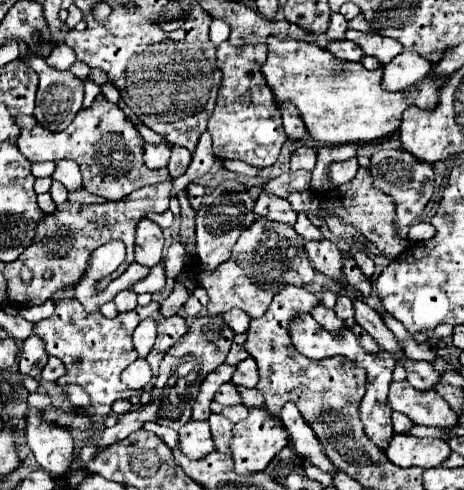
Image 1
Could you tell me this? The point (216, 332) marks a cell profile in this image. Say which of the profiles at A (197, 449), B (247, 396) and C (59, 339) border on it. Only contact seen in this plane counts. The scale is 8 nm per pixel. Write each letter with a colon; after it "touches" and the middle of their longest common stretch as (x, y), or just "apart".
A: touches (185, 423)
B: apart
C: touches (163, 357)

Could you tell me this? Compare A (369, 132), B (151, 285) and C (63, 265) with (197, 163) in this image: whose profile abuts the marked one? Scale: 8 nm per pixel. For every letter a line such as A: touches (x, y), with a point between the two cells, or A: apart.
A: apart
B: apart
C: touches (171, 187)

